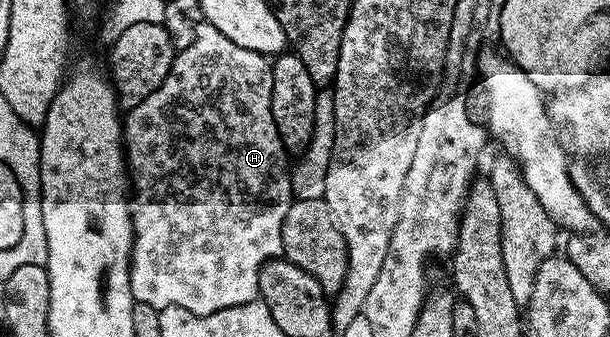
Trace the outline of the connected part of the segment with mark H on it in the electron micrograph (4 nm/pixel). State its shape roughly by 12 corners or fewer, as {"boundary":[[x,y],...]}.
{"boundary":[[197,28],[123,118],[134,302],[258,297],[270,59]]}

